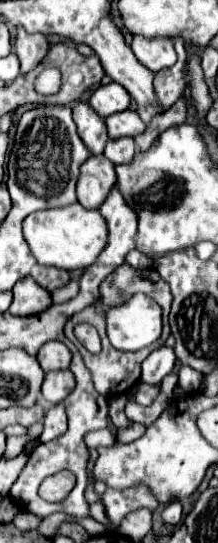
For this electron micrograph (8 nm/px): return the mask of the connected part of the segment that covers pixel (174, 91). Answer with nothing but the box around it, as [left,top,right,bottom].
[138,37,188,125]

